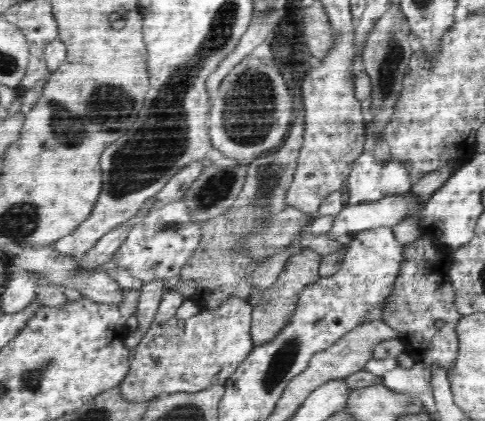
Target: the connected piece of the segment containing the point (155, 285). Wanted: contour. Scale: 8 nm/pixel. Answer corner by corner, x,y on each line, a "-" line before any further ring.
152,280
148,284
143,284
140,288
140,296
136,313
138,329
142,334
146,334
150,328
163,294
167,291
167,284
164,287
164,280

